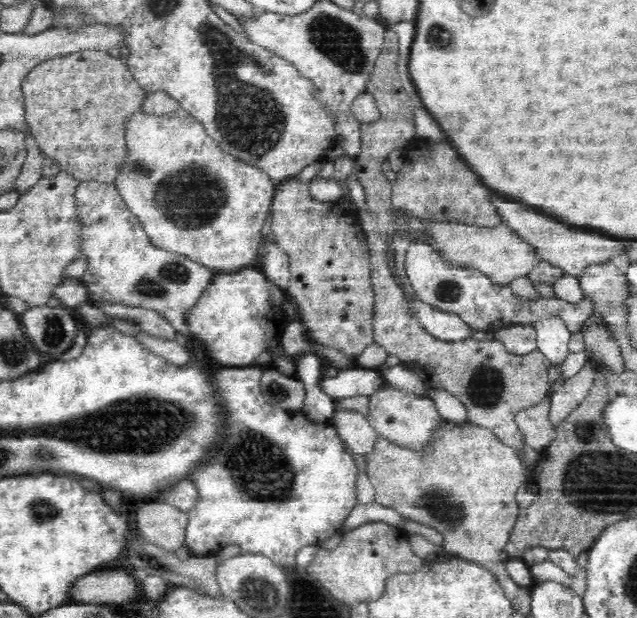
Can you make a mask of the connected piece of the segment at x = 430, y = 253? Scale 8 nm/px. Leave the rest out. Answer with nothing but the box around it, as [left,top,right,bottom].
[404,241,593,332]

